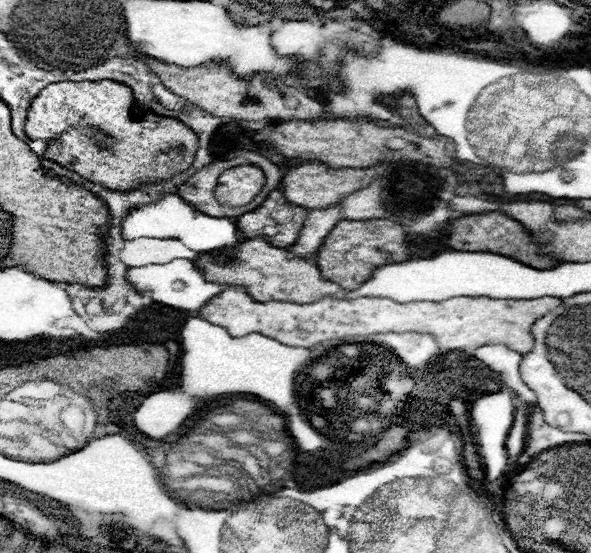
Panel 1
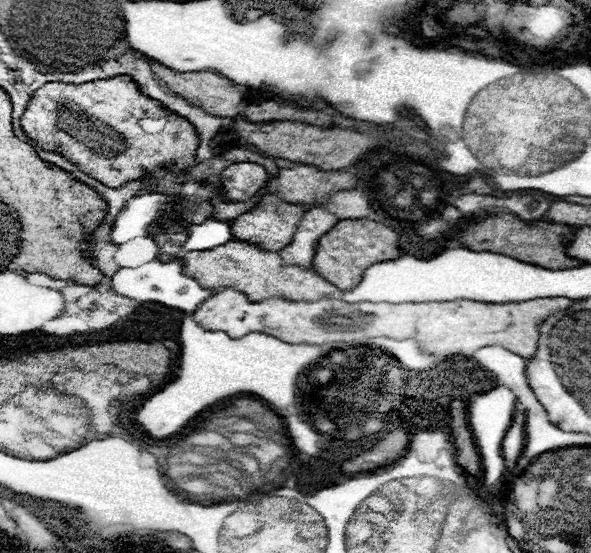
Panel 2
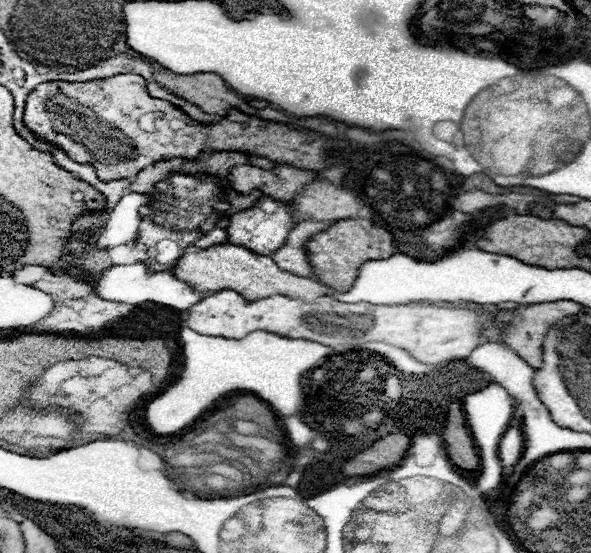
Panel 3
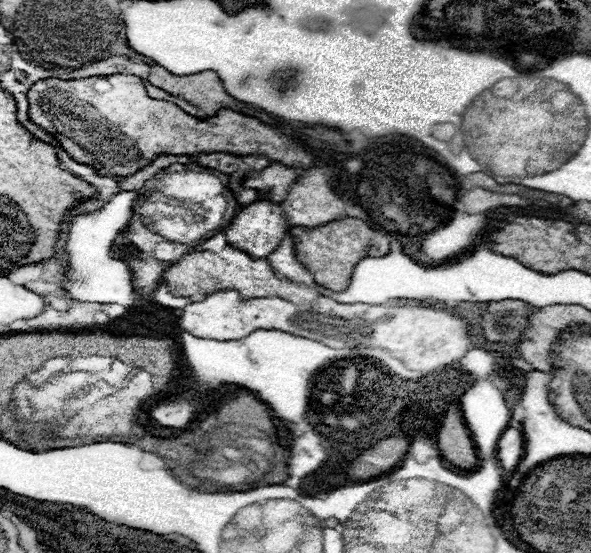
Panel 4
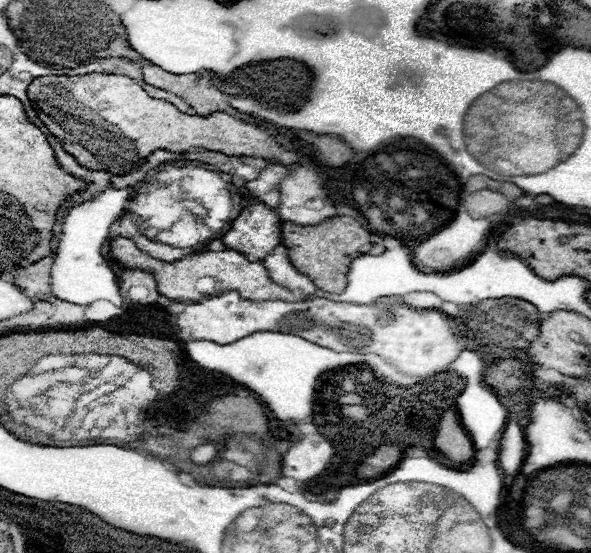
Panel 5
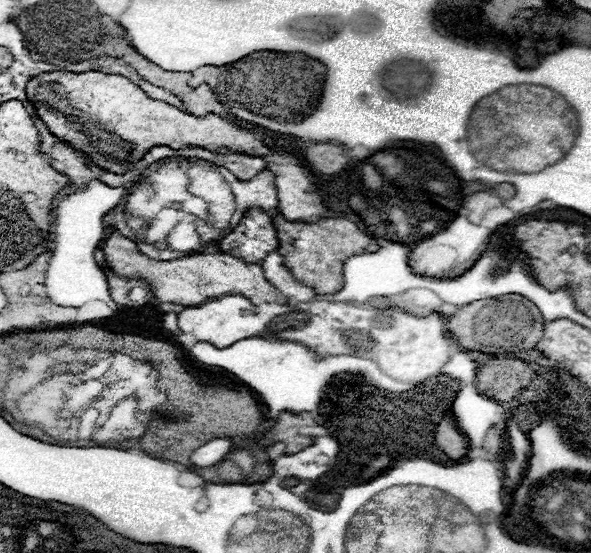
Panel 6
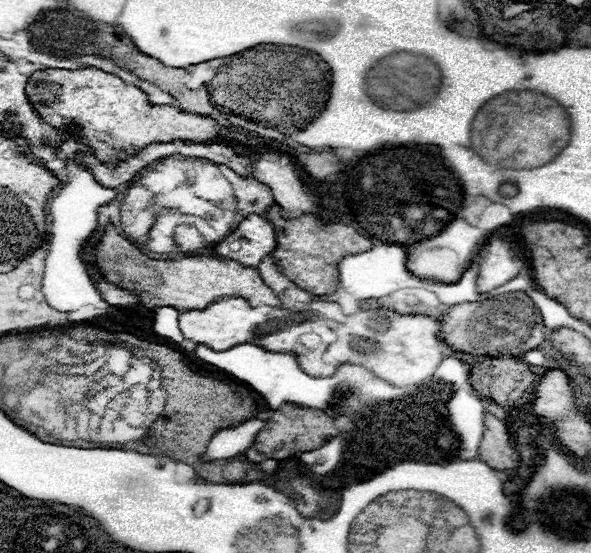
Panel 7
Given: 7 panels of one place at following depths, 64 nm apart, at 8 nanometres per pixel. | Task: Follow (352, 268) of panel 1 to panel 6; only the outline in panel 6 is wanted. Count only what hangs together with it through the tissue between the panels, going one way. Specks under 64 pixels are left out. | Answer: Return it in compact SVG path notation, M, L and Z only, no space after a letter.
M278 212L272 216L272 222L278 232L278 252L284 258L284 266L298 282L314 288L318 294L336 294L344 286L342 266L348 256L356 256L362 252L378 250L378 242L360 232L356 224L344 218L322 218L316 222L288 222Z

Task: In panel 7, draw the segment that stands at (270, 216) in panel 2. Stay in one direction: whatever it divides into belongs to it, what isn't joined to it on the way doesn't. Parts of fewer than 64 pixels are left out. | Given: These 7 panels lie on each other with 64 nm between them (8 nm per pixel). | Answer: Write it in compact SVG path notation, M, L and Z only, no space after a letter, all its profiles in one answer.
M258 214L246 216L240 226L214 246L214 256L236 260L244 266L258 266L276 248L274 226Z

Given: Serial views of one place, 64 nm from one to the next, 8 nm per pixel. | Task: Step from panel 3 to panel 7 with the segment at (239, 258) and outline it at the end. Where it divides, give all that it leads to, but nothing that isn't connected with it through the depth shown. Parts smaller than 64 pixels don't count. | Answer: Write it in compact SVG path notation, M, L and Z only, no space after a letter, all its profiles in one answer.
M106 224L102 236L96 244L86 252L92 260L96 274L100 274L106 282L116 284L118 288L130 290L140 298L140 304L148 308L158 306L174 306L176 310L202 310L210 302L216 302L224 296L242 296L250 302L250 306L278 306L276 294L262 282L256 268L244 268L236 260L220 260L214 256L186 256L180 260L152 260L142 254L128 238L120 236L114 224Z

